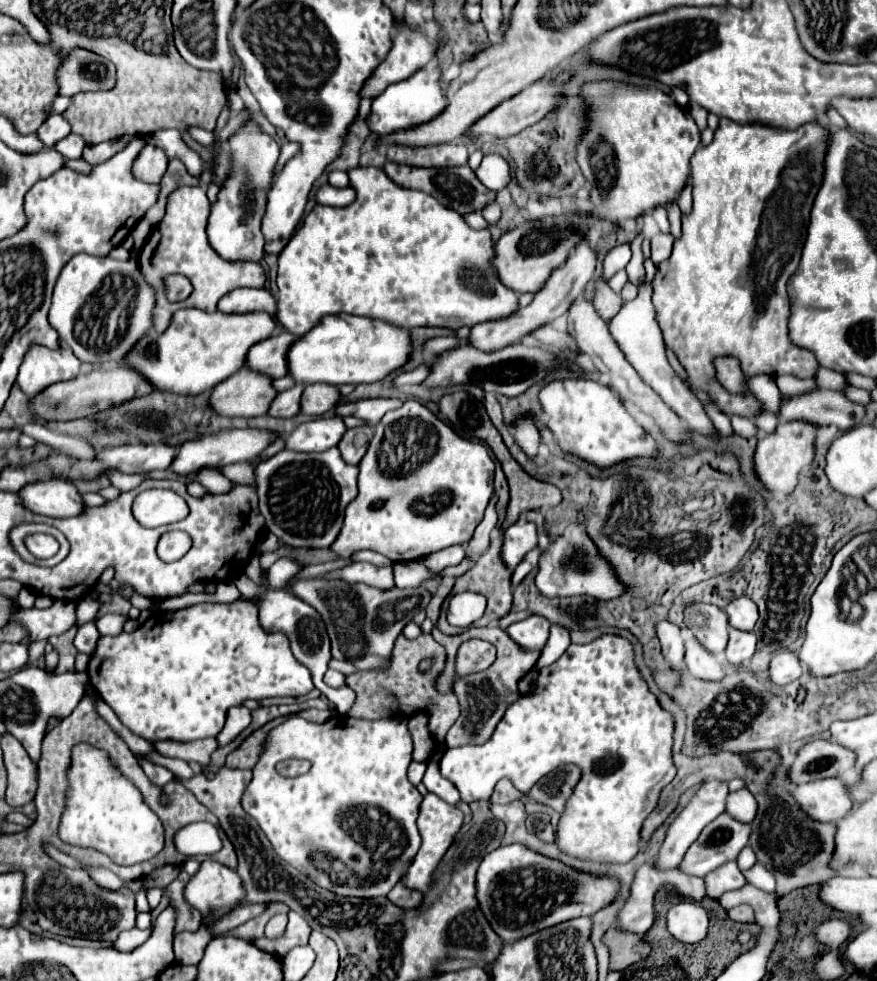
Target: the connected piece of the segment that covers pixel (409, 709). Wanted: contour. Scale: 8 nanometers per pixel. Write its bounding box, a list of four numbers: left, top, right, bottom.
[346,634,460,742]

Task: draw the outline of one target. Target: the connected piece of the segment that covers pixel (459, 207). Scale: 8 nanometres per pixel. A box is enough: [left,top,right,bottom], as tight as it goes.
[384,162,496,214]

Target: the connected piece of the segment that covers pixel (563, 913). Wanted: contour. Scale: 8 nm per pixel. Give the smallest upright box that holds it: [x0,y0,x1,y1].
[478,844,620,942]

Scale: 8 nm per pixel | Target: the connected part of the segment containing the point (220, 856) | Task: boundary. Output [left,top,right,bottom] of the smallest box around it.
[210,828,238,868]

